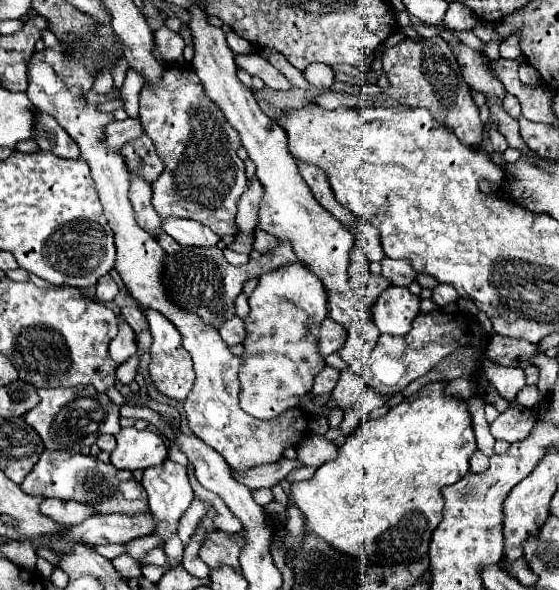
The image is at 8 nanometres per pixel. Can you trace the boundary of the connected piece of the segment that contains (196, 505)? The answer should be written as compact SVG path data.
M194 499L190 507L184 513L179 522L178 534L184 546L186 546L193 535L195 528L200 519L206 513L206 506L204 501L200 499Z

